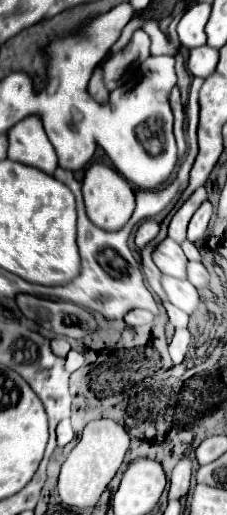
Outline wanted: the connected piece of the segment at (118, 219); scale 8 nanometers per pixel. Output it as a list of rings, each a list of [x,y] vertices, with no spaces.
[[[93,163],[85,171],[83,179],[83,197],[85,197],[85,209],[87,217],[103,231],[119,231],[125,227],[125,223],[131,219],[131,213],[135,209],[135,193],[131,185],[111,167],[103,163]]]

